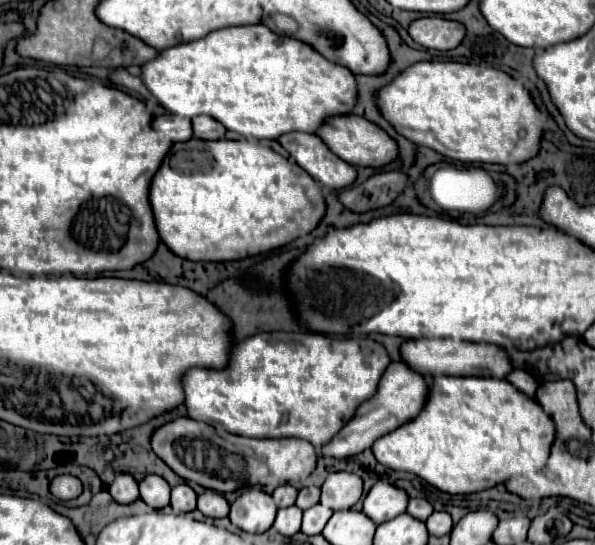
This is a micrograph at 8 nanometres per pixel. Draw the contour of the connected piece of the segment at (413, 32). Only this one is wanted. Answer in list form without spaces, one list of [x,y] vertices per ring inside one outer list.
[[[423,17],[423,19],[411,21],[409,35],[415,43],[419,43],[425,49],[449,51],[461,43],[465,35],[465,27],[457,21],[447,21],[439,17]]]

